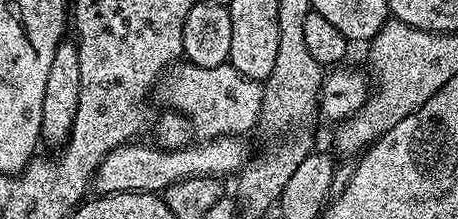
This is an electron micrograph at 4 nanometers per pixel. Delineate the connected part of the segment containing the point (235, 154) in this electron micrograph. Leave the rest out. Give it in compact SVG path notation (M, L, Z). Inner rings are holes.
M223 135L217 139L193 142L177 151L163 151L155 145L143 147L140 141L123 143L118 149L106 153L102 165L98 165L94 187L100 195L117 195L131 191L162 193L170 185L195 175L235 176L240 168L248 162L250 150L245 140L238 135Z

